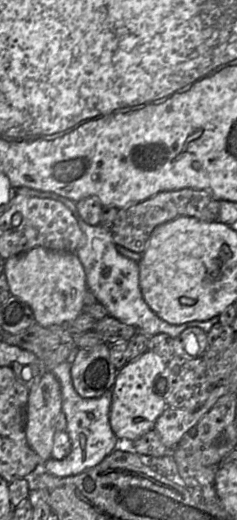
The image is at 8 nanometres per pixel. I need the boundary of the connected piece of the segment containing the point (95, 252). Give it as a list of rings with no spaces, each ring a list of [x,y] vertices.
[[[18,187],[17,195],[38,198],[53,199],[63,203],[74,215],[81,231],[84,233],[84,245],[76,252],[86,274],[86,284],[98,302],[108,311],[109,316],[137,328],[139,333],[149,337],[160,333],[166,333],[172,338],[179,336],[184,330],[191,327],[199,327],[208,334],[211,328],[218,323],[219,316],[207,321],[191,321],[180,325],[172,325],[159,318],[145,302],[139,283],[139,263],[122,256],[117,251],[111,230],[101,225],[91,226],[80,216],[76,202],[55,194],[53,192],[39,191],[29,187]]]

